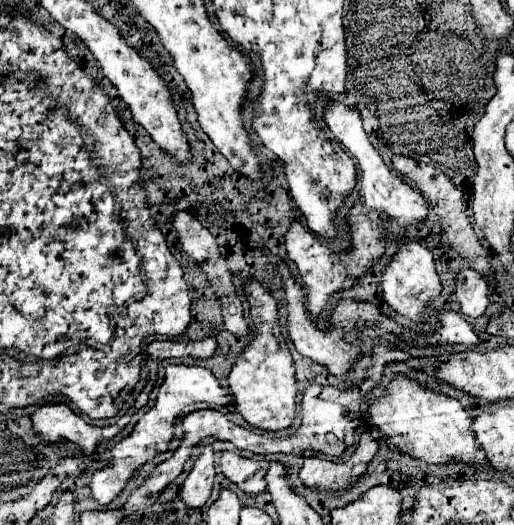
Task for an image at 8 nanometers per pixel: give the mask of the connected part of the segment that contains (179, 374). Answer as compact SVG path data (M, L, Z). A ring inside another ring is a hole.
M167 365L165 367L165 381L159 389L159 397L155 401L155 405L143 415L143 419L135 425L135 431L123 439L121 443L117 443L111 451L113 451L113 463L105 469L99 469L93 473L91 479L91 493L93 499L99 501L101 505L109 505L117 495L121 495L121 491L125 489L127 481L135 477L135 473L149 463L151 459L155 459L159 453L169 449L169 443L173 439L173 425L177 421L177 417L183 417L183 409L191 403L215 403L217 407L227 407L227 405L235 405L233 397L219 385L219 381L215 379L215 375L205 369L205 367L189 367L189 365Z

